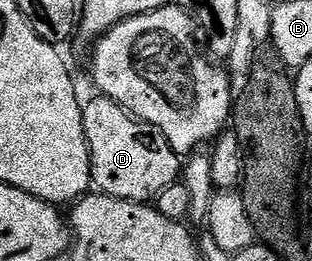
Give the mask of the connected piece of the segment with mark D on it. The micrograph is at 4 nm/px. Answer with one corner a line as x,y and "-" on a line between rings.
101,95
87,100
82,107
82,126
90,152
90,180
97,192
121,201
146,203
179,180
180,157
168,139
115,101

